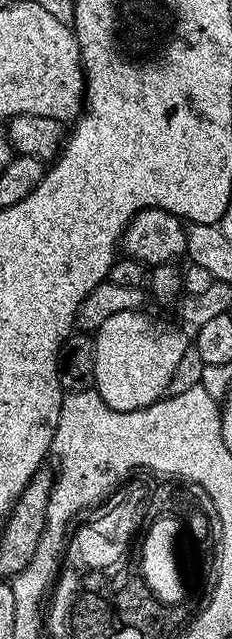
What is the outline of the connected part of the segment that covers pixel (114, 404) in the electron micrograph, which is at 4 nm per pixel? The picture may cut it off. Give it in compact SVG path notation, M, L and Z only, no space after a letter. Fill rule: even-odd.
M131 309L110 315L110 319L106 319L94 333L94 388L114 411L138 411L161 400L169 392L174 367L178 367L182 355L190 347L183 328L175 329L146 314Z

